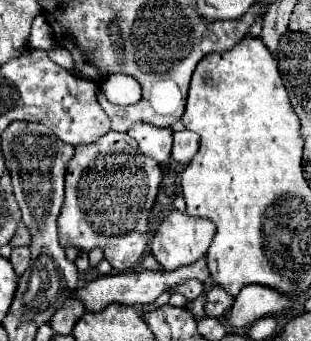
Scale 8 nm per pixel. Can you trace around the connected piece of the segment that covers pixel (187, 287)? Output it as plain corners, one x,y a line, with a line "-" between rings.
189,279
189,281
181,283
179,287
175,287
173,291
179,291
179,293
183,293
189,301
193,301
193,299
197,299
199,295
203,295
203,293
205,293
205,285
203,285
203,283
199,283
197,279

